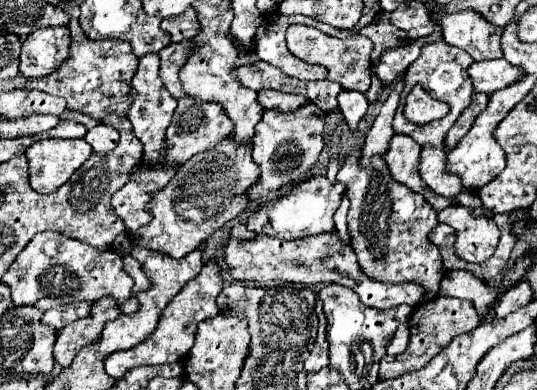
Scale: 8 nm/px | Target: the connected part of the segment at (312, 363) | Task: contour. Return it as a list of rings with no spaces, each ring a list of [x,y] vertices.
[[[319,299],[316,301],[315,313],[318,317],[319,325],[313,351],[311,351],[309,359],[305,361],[305,371],[307,373],[317,373],[319,369],[329,365],[329,344],[326,338],[327,319],[323,313],[323,304]]]

